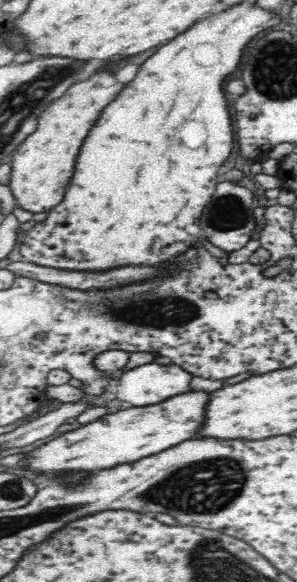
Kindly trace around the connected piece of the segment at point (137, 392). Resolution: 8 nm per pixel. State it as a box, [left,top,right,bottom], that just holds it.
[112,364,193,407]

